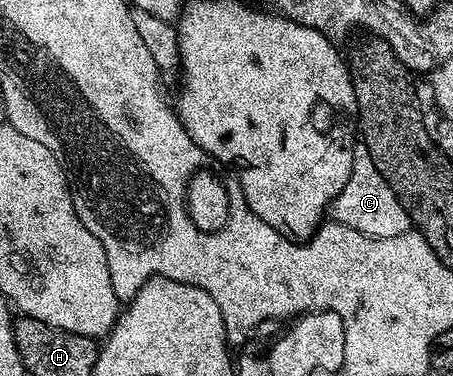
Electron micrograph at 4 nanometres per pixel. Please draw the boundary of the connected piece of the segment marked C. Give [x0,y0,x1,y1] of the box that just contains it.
[332,143,412,239]

